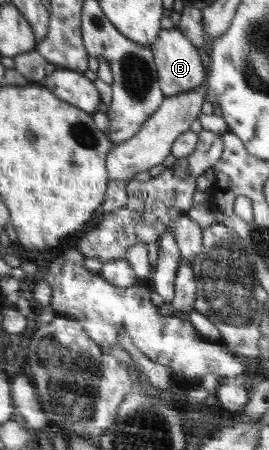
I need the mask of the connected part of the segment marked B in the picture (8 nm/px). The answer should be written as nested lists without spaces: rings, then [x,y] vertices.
[[[169,26],[150,47],[158,65],[163,94],[174,96],[198,89],[205,78],[205,66],[200,52],[182,31]]]

